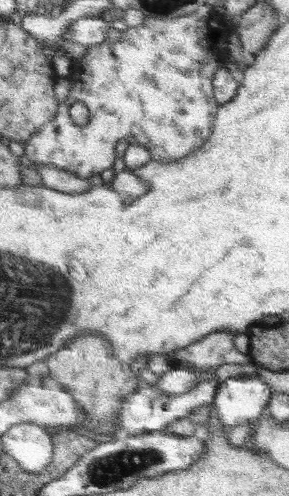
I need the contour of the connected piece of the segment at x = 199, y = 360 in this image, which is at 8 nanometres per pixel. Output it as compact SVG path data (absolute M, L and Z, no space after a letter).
M229 329L210 333L186 348L173 352L170 360L176 366L193 367L201 372L221 367L225 363L251 363L251 357L239 353L233 343L233 336L237 333L239 331Z

